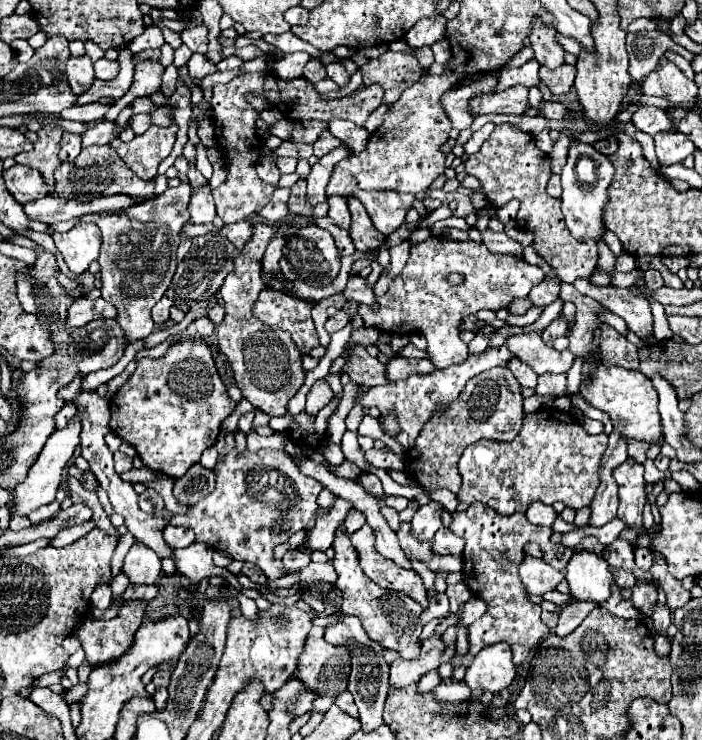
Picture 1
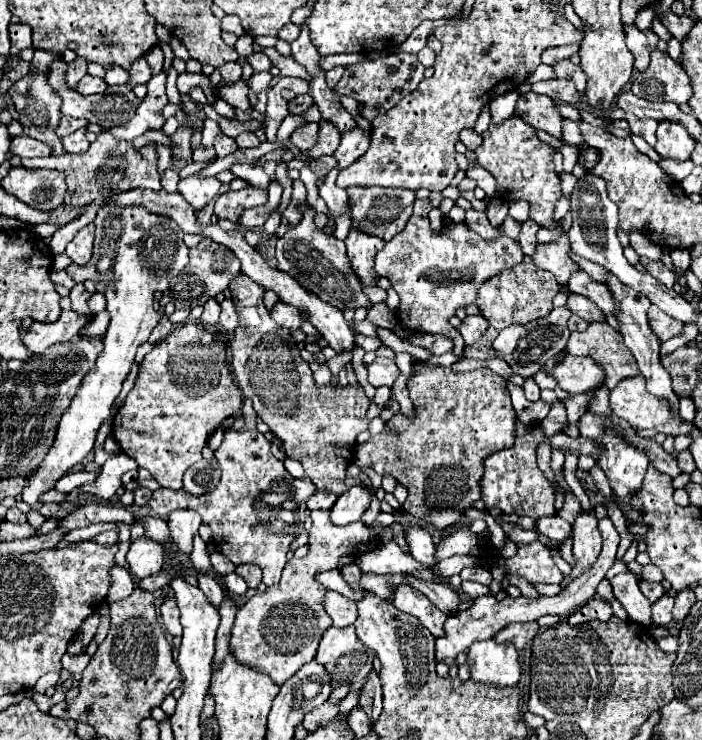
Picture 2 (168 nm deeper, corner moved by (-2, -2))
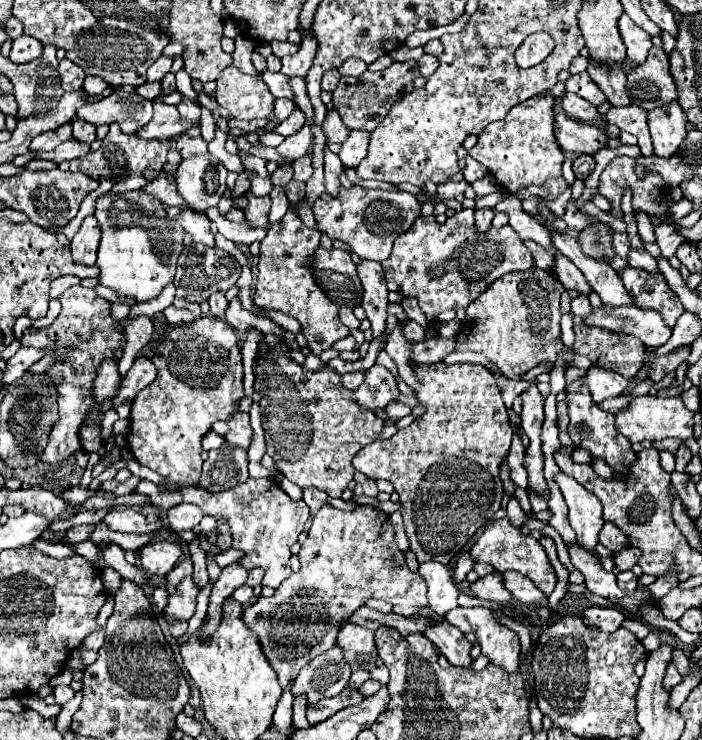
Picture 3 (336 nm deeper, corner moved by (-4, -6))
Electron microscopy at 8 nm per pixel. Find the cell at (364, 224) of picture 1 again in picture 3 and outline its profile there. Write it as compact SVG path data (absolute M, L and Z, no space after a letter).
M360 259L356 265L358 277L364 287L364 297L362 297L362 307L366 311L368 321L372 323L374 339L380 339L384 335L386 327L386 305L388 305L388 287L384 279L384 271L380 263L374 263L370 259Z

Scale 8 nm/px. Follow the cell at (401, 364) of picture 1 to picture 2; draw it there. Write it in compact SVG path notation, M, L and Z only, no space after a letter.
M376 357L376 361L368 365L368 383L376 389L382 385L392 387L392 383L396 381L398 375L400 375L400 371L392 359Z

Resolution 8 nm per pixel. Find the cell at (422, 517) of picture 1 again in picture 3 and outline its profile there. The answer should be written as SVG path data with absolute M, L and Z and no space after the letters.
M438 561L420 563L418 573L428 583L428 605L438 615L444 615L446 611L450 611L458 605L456 597L458 597L460 589L456 587L456 583L450 577L450 571L442 563L438 563Z

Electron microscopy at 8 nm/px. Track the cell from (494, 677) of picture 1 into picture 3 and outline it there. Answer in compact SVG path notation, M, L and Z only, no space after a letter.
M454 607L454 611L446 613L446 619L462 633L474 633L482 647L482 655L486 655L490 663L508 673L518 673L520 669L518 635L508 627L500 625L490 609Z

